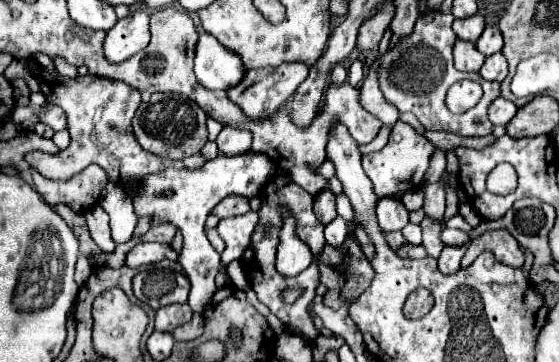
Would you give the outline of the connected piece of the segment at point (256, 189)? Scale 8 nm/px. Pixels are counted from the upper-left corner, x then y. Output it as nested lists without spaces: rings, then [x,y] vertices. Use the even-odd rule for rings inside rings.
[[[250,151],[236,157],[218,155],[216,159],[206,161],[198,169],[166,167],[164,171],[156,175],[148,175],[138,183],[138,191],[134,197],[136,217],[138,219],[150,217],[154,221],[176,225],[184,235],[184,244],[178,262],[192,283],[188,305],[192,307],[194,313],[202,313],[204,307],[212,300],[216,291],[214,277],[220,271],[220,255],[214,251],[214,247],[210,245],[204,233],[206,217],[210,215],[212,207],[216,207],[216,203],[220,203],[228,195],[242,195],[242,197],[260,195],[264,183],[272,173],[276,173],[276,163],[272,163],[268,155]]]

